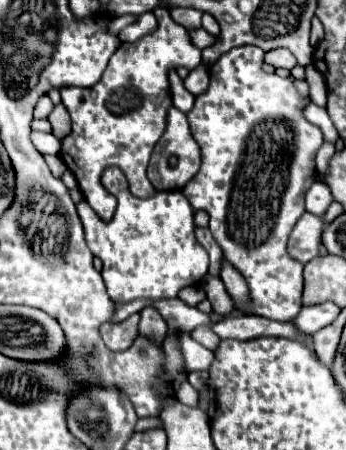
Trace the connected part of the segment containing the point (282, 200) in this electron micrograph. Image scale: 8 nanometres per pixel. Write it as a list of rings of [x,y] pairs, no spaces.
[[[247,45],[233,47],[231,51],[223,53],[209,67],[209,77],[211,77],[209,89],[203,95],[195,97],[193,109],[187,115],[175,107],[169,109],[165,133],[155,145],[147,167],[147,177],[157,191],[183,189],[183,195],[187,195],[193,209],[203,209],[209,213],[209,229],[215,241],[221,245],[225,259],[245,277],[249,287],[249,299],[251,299],[247,307],[249,314],[228,315],[217,323],[213,323],[210,317],[199,311],[197,307],[189,307],[179,298],[159,299],[159,301],[135,299],[131,303],[115,305],[113,317],[115,323],[124,321],[145,307],[155,307],[167,322],[167,333],[174,334],[173,337],[177,337],[179,341],[179,351],[183,351],[187,373],[207,371],[213,361],[213,351],[205,349],[203,345],[191,339],[191,332],[200,325],[209,325],[221,340],[249,341],[257,337],[287,337],[287,339],[305,341],[311,347],[311,337],[299,335],[299,331],[295,333],[295,327],[291,327],[291,319],[299,313],[299,307],[301,307],[303,265],[295,263],[287,255],[287,237],[293,225],[305,213],[305,193],[311,187],[311,183],[317,179],[315,155],[323,143],[323,133],[319,131],[319,127],[315,127],[305,119],[303,109],[309,105],[309,99],[299,95],[299,91],[295,89],[294,79],[265,73],[261,69],[261,55],[263,51],[259,51],[259,47],[247,47]]]

